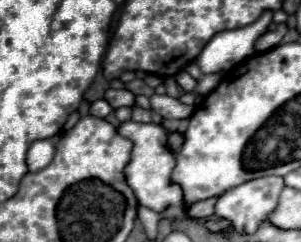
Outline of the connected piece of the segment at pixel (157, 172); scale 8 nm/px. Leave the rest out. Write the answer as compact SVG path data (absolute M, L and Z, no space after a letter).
M125 121L119 127L119 133L133 141L133 153L131 161L125 167L125 177L129 187L135 191L139 203L143 207L149 207L161 215L171 213L171 221L177 219L189 219L189 207L183 199L181 185L171 181L171 171L175 167L175 153L167 147L167 133L157 123L137 123L137 121Z

